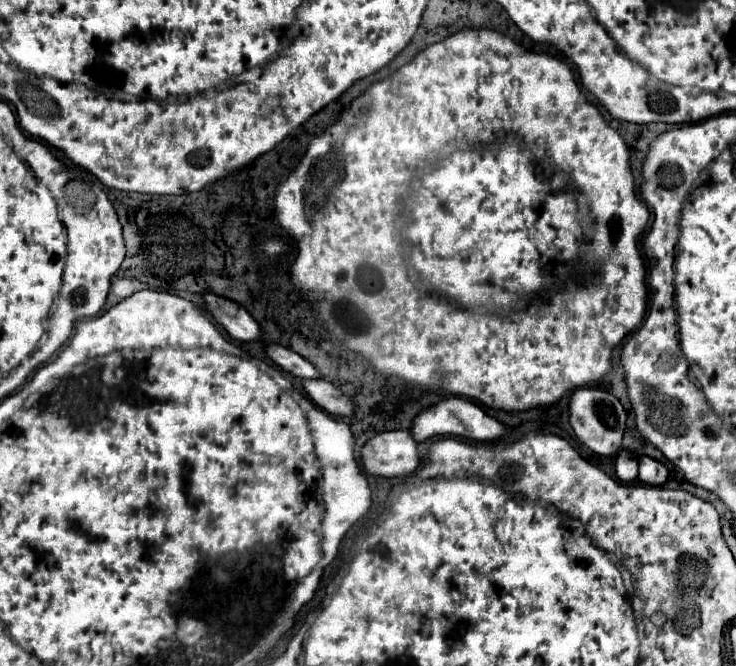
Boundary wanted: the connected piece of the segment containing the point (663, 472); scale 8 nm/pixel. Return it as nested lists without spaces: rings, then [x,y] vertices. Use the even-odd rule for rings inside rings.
[[[641,457],[639,459],[639,479],[647,485],[663,485],[667,481],[667,467],[651,457]]]

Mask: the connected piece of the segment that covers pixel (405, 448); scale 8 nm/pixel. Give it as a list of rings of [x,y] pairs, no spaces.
[[[383,431],[363,445],[361,461],[371,475],[405,477],[419,467],[421,455],[409,431]]]

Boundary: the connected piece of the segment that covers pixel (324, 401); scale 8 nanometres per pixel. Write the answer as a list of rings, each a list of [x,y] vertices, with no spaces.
[[[317,379],[317,381],[301,381],[309,397],[327,413],[331,415],[341,415],[341,417],[351,417],[353,415],[353,401],[347,399],[337,387],[331,383]]]

